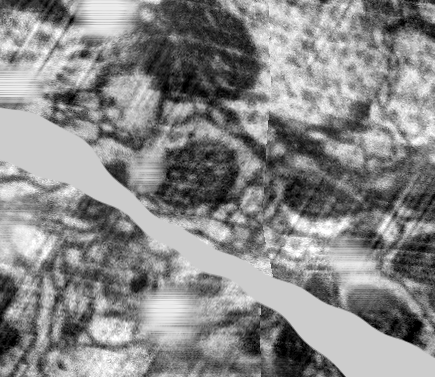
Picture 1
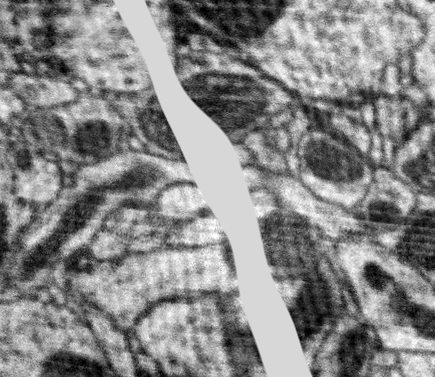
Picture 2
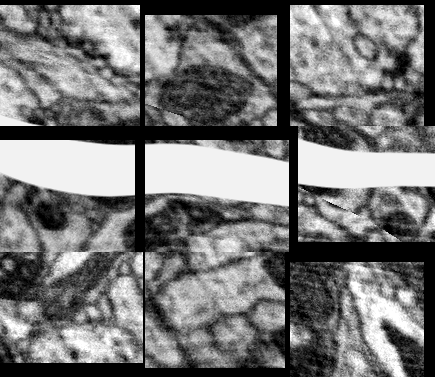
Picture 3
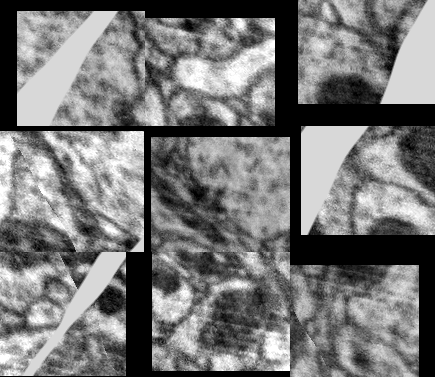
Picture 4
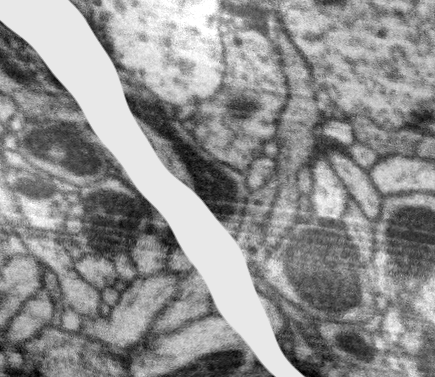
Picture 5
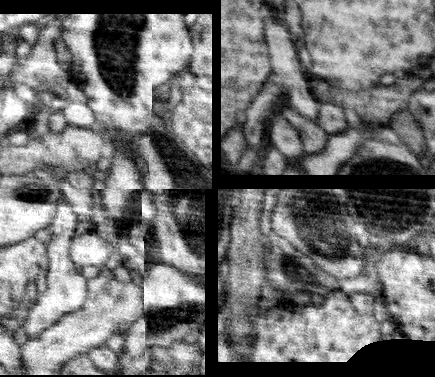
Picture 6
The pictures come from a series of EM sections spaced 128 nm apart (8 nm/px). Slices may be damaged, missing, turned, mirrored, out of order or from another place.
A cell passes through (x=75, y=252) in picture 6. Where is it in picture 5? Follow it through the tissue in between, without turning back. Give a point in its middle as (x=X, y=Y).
(x=100, y=271)

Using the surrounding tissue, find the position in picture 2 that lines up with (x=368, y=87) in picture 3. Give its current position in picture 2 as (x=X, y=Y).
(x=375, y=94)

